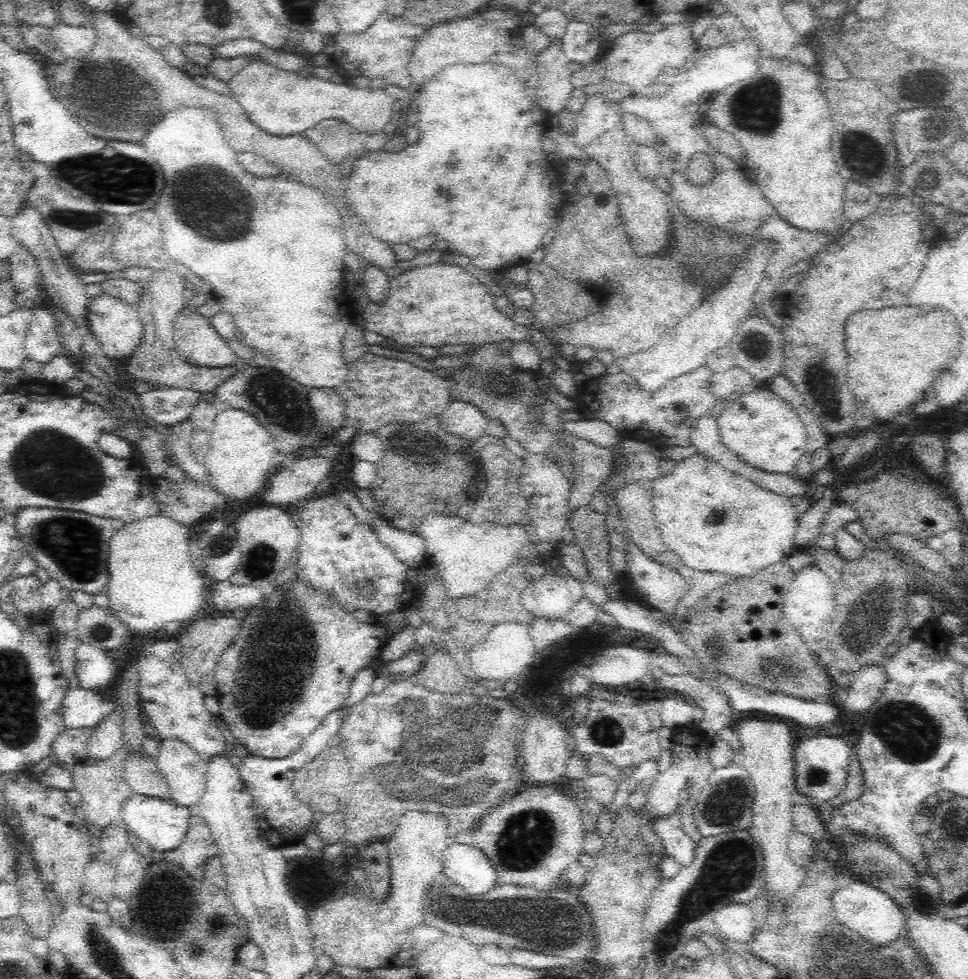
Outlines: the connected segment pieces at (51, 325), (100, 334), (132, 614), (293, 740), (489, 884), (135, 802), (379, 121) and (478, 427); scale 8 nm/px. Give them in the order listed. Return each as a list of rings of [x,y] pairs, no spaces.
[[[36,302],[30,309],[31,321],[26,331],[25,351],[28,359],[44,365],[63,353],[61,338],[50,304]]]
[[[103,292],[88,303],[86,317],[89,332],[99,342],[106,357],[110,357],[112,360],[132,357],[144,334],[143,324],[135,305],[128,304]]]
[[[158,514],[126,523],[111,538],[105,594],[110,601],[111,612],[131,634],[157,632],[167,624],[178,627],[180,624],[180,628],[186,626],[194,621],[204,602],[209,602],[210,582],[198,573],[192,563],[189,548],[191,537],[187,525]]]
[[[296,578],[292,584],[286,584],[284,590],[278,592],[278,596],[268,596],[266,600],[268,602],[258,605],[258,608],[252,608],[248,612],[248,616],[243,619],[244,624],[242,624],[238,636],[222,653],[220,660],[215,666],[213,675],[216,679],[216,691],[218,692],[217,697],[220,702],[221,718],[223,723],[228,726],[228,730],[230,730],[232,736],[236,738],[236,742],[246,746],[248,752],[252,755],[271,759],[274,757],[286,758],[294,754],[301,747],[307,736],[311,735],[320,726],[320,723],[326,718],[327,714],[340,709],[341,705],[345,704],[346,698],[349,696],[352,680],[354,680],[360,670],[368,668],[372,663],[380,660],[379,656],[383,647],[392,638],[392,635],[390,635],[392,631],[374,626],[364,627],[362,623],[353,617],[352,613],[342,608],[342,605],[338,603],[336,598],[333,598],[330,594],[323,594],[323,592],[315,590],[310,584],[304,584],[300,578]]]
[[[450,844],[442,853],[442,872],[452,885],[462,887],[469,895],[486,895],[490,890],[498,889],[496,884],[496,869],[488,857],[478,848],[468,844]]]
[[[134,793],[121,810],[125,826],[131,835],[135,835],[156,852],[168,852],[183,844],[188,830],[190,808],[176,804],[173,799],[144,796]]]
[[[253,61],[227,82],[232,98],[248,115],[248,119],[268,135],[303,135],[318,122],[335,119],[348,123],[358,133],[367,136],[382,134],[388,122],[395,120],[392,108],[396,100],[385,90],[354,88],[348,80],[322,80],[322,78],[300,78],[298,72],[280,70],[276,65],[264,61]]]
[[[452,400],[438,416],[438,421],[450,435],[475,441],[485,434],[489,420],[478,407],[464,401]]]

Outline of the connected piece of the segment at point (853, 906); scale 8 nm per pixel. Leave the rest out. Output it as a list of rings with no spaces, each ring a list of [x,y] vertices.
[[[854,880],[846,887],[837,888],[831,898],[836,920],[876,946],[886,946],[905,937],[905,916],[900,907],[886,894],[872,886]]]

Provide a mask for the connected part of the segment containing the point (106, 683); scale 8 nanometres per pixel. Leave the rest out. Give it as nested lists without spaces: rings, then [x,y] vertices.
[[[79,641],[75,648],[75,673],[83,690],[107,690],[119,676],[108,652]]]

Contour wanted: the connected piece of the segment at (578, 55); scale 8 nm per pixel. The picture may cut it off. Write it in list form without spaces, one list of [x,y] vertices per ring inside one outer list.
[[[572,21],[567,24],[561,43],[569,62],[586,64],[598,56],[601,40],[595,27],[588,23]]]

